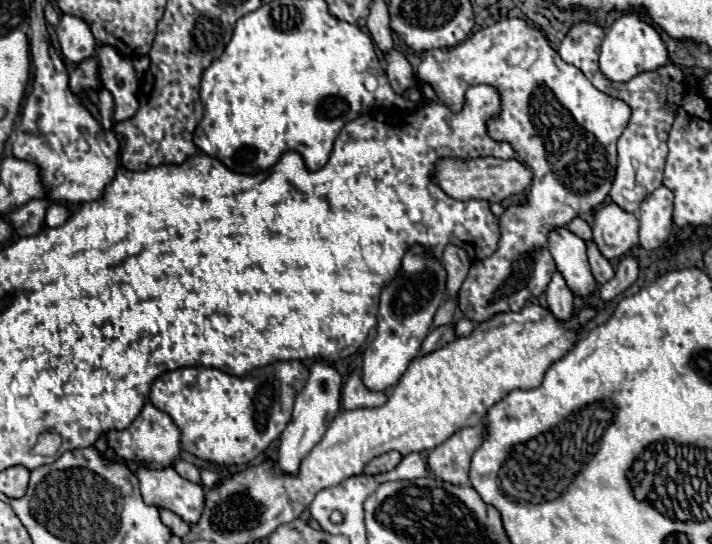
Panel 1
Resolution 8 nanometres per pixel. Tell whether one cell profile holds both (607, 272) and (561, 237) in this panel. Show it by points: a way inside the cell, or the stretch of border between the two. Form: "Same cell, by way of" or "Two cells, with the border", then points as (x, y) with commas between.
Two cells, with the border (585, 241), (584, 246), (586, 246), (588, 266), (590, 266), (591, 268), (592, 278), (595, 278), (595, 281), (599, 285)

